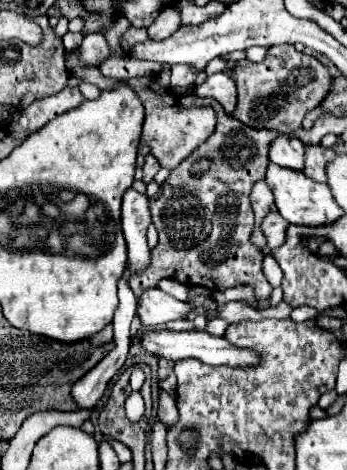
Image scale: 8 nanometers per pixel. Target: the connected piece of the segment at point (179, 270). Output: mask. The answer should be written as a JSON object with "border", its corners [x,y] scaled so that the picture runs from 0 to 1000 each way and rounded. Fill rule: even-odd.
{"border":[[[545,200],[539,209],[545,209],[550,226],[562,226],[562,221],[608,226],[625,243],[625,272],[620,272],[614,289],[602,289],[597,302],[585,302],[568,319],[556,319],[487,370],[487,379],[464,391],[458,413],[429,426],[441,477],[458,494],[458,519],[435,532],[435,566],[412,583],[383,591],[389,634],[401,634],[406,621],[424,613],[447,613],[458,604],[458,596],[470,596],[470,591],[510,591],[533,604],[585,609],[597,617],[654,617],[671,609],[723,604],[735,613],[746,651],[769,655],[769,630],[781,626],[787,613],[764,596],[758,574],[752,574],[758,536],[718,515],[718,498],[729,489],[729,451],[723,451],[723,434],[718,434],[718,404],[723,404],[729,387],[764,379],[764,357],[775,349],[769,311],[793,294],[793,281],[764,277],[764,272],[735,277],[735,272],[712,272],[706,264],[689,264],[689,255],[677,255],[671,247],[654,247],[654,238],[643,238],[643,226],[614,209],[562,213],[556,200]],[[585,332],[597,332],[597,340],[608,340],[608,357],[585,374],[556,374],[550,362],[562,353],[562,340],[579,340]]]}

